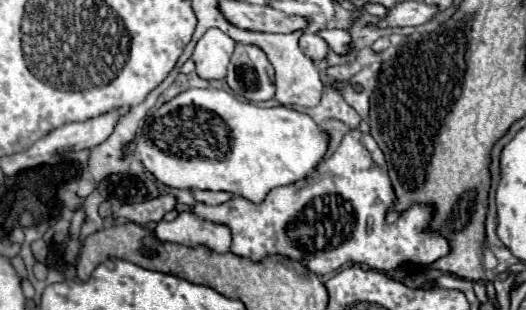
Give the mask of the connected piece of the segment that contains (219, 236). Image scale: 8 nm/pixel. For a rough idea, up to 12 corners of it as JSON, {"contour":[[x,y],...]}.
{"contour":[[192,211],[154,229],[160,241],[228,253],[232,231]]}

